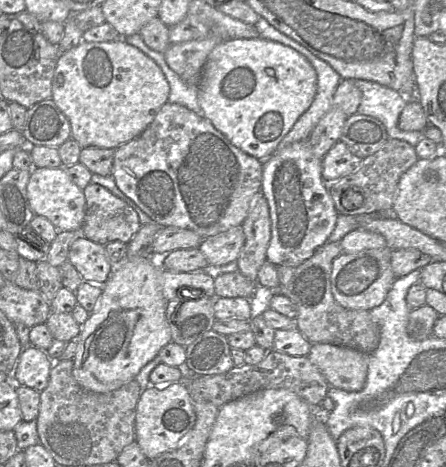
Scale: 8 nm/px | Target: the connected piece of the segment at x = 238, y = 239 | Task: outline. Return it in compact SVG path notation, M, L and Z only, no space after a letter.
M238 225L203 238L198 249L206 257L208 266L221 266L237 260L244 241L242 225Z

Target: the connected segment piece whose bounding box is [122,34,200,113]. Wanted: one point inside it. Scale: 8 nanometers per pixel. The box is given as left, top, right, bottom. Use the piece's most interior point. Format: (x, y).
(181, 93)

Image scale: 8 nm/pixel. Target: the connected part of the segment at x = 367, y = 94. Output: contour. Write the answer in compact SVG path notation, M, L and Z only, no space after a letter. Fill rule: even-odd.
M361 79L352 80L354 80L355 85L362 93L362 99L357 113L377 118L385 126L389 139L405 141L415 147L421 138L423 138L423 133L420 131L403 131L398 127L399 116L406 106L408 98L400 92L376 82Z

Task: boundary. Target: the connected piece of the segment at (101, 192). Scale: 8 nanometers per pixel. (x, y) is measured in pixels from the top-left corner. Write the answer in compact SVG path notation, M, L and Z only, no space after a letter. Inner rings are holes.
M89 183L83 193L86 204L80 234L103 246L113 241L127 245L142 226L136 211L100 184Z

